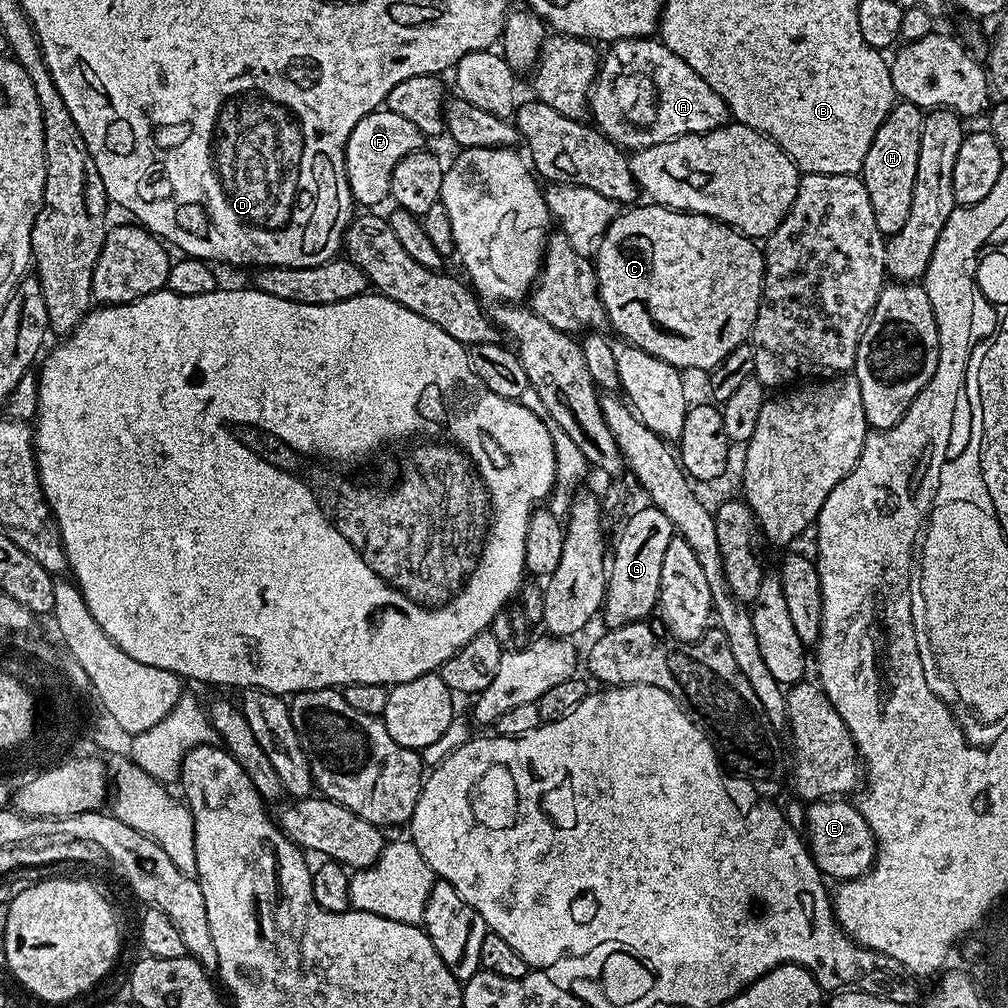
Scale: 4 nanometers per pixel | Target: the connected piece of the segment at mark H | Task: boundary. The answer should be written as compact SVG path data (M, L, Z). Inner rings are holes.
M900 102L884 119L882 126L874 134L874 142L870 142L870 150L866 150L866 162L862 169L862 179L866 186L866 194L870 194L870 207L874 209L874 222L878 222L878 230L885 238L890 238L906 226L906 218L910 218L910 204L914 202L914 178L918 174L918 142L922 142L924 133L924 112L915 104Z

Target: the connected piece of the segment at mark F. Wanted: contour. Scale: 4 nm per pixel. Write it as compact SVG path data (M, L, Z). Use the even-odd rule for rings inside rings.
M377 110L363 116L354 126L354 130L348 139L348 145L344 148L344 170L348 173L348 184L352 187L352 198L357 205L376 204L379 200L388 200L392 190L392 175L398 165L407 156L413 156L425 147L421 125L416 124L410 118L402 118L402 114L394 114L387 110Z

